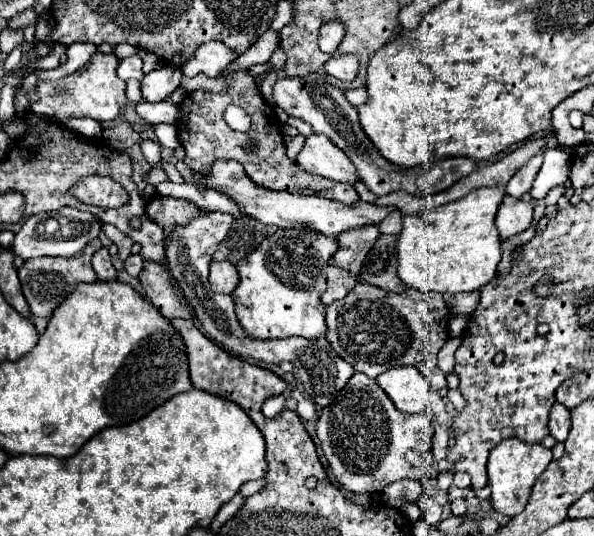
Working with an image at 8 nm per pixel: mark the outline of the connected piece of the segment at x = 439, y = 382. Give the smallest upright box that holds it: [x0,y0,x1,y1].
[426,369,447,391]

